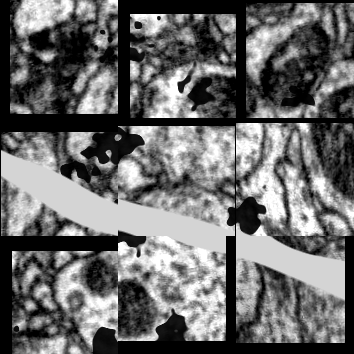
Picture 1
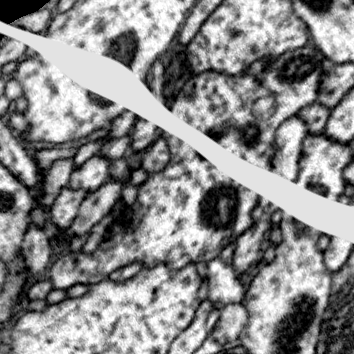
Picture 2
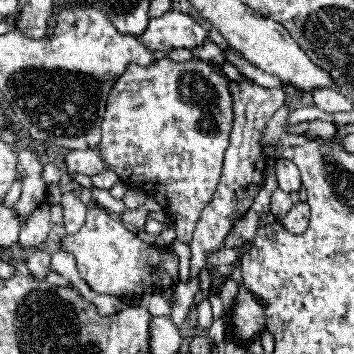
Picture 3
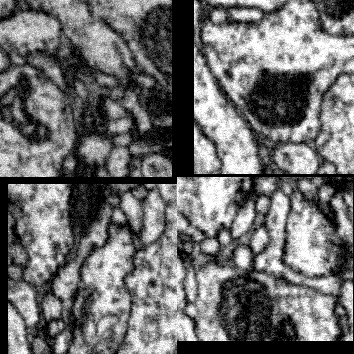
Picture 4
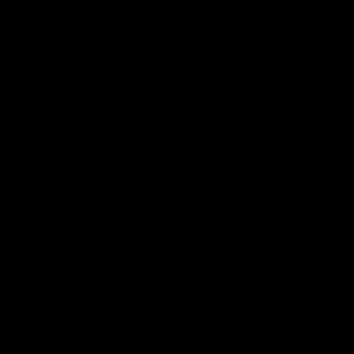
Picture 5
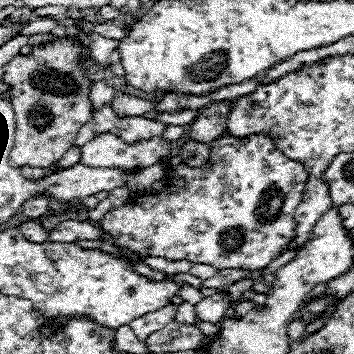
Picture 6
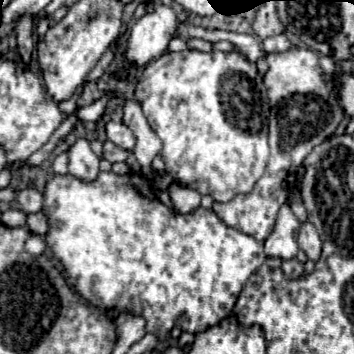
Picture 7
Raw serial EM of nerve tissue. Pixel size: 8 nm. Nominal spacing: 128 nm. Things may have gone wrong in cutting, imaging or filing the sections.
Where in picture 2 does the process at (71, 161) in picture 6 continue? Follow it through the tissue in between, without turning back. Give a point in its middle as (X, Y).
(58, 174)

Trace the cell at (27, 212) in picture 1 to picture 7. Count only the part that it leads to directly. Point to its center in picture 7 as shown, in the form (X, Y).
(70, 51)

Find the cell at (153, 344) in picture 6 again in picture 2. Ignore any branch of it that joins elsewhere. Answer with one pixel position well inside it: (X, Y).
(232, 319)

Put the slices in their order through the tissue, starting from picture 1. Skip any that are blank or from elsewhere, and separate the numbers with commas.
1, 7, 3, 4, 6, 2

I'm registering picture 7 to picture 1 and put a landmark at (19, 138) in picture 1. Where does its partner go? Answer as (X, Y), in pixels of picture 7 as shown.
(51, 52)

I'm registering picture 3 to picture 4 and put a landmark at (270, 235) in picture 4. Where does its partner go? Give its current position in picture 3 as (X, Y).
(74, 250)

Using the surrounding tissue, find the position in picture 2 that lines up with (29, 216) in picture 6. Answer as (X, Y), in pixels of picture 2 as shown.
(37, 291)

